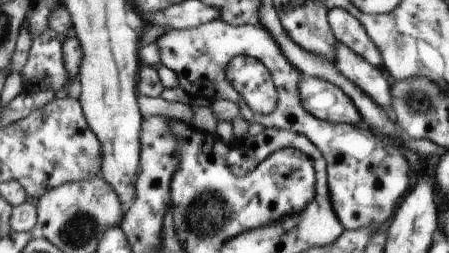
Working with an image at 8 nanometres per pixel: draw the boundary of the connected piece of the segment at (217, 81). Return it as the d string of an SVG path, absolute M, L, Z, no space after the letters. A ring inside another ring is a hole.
M218 18L190 30L168 30L156 40L156 44L160 50L160 64L174 70L180 88L186 92L186 98L190 98L190 104L212 104L216 100L230 100L238 106L238 116L242 116L248 124L262 124L266 130L290 130L308 138L326 162L330 204L344 230L352 232L358 228L384 228L388 224L390 216L412 186L408 182L408 158L388 140L374 136L368 128L332 124L308 114L302 108L298 96L298 82L302 74L284 58L274 38L262 26L254 22L246 26L232 26ZM234 56L252 56L270 70L278 92L276 108L270 114L254 114L244 98L226 80L224 70Z

